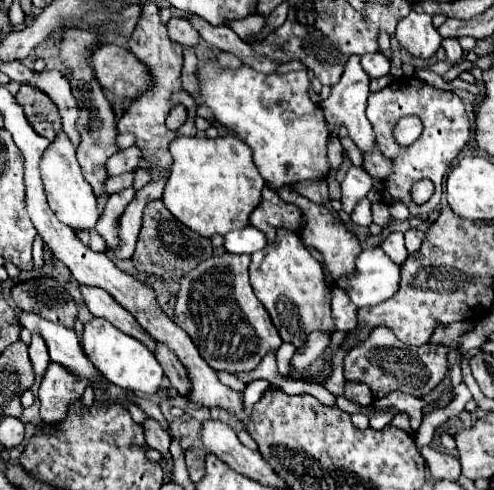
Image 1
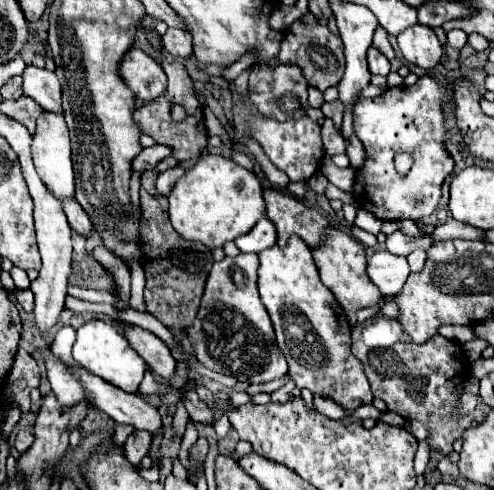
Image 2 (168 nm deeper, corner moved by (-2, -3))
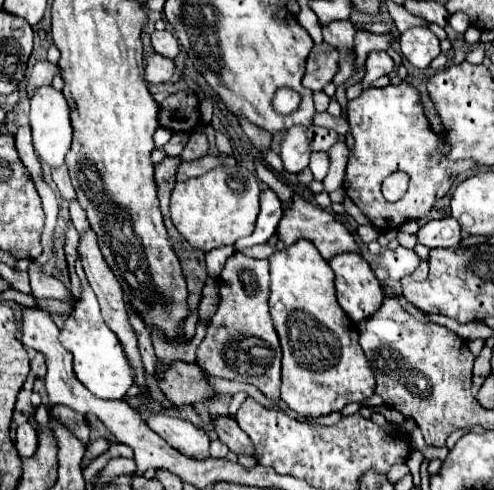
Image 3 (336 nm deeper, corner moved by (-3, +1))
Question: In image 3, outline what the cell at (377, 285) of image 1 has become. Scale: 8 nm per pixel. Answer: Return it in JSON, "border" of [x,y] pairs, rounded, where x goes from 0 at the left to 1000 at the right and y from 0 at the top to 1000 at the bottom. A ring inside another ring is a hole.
{"border":[[[804,504],[804,508],[779,508],[771,520],[767,520],[767,541],[779,545],[791,561],[791,569],[808,573],[816,569],[820,561],[832,561],[844,545],[848,545],[852,529],[848,520],[836,512],[836,508],[820,508],[820,504]]]}

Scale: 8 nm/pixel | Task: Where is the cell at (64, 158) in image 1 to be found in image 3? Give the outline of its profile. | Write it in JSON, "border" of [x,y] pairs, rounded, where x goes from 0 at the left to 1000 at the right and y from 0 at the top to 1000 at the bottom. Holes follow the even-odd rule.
{"border":[[[103,173],[75,178],[63,194],[63,263],[67,263],[67,300],[83,324],[99,333],[99,341],[119,341],[132,333],[132,316],[144,296],[148,263],[144,263],[144,235],[140,210],[123,186],[107,182]]]}

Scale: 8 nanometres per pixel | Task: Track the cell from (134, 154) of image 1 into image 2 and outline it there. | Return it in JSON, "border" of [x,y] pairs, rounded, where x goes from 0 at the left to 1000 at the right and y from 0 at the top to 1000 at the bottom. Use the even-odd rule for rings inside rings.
{"border":[[[308,296],[283,308],[283,316],[267,329],[267,349],[296,349],[308,345],[320,329],[328,329],[332,320],[344,316],[344,304],[336,304],[332,296]]]}

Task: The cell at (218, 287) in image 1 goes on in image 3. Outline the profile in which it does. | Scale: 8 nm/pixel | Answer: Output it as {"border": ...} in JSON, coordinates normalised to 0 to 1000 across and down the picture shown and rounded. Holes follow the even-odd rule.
{"border":[[[472,516],[443,561],[443,631],[431,643],[419,684],[399,712],[399,741],[411,757],[447,773],[480,773],[516,786],[536,810],[561,818],[569,786],[569,704],[545,643],[545,533],[512,529],[492,516]]]}

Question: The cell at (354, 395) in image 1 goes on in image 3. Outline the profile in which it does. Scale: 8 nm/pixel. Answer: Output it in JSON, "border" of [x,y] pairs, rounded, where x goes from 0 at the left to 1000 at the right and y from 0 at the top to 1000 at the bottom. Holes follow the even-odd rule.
{"border":[[[601,492],[545,524],[549,647],[573,708],[569,814],[609,847],[662,847],[759,802],[759,765],[727,708],[723,663],[678,610],[678,561],[630,492]]]}

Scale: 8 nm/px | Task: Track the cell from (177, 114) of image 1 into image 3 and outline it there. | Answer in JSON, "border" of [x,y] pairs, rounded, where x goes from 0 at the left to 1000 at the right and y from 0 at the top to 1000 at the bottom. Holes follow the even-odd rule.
{"border":[[[306,112],[294,124],[294,165],[298,169],[338,169],[354,149],[354,124],[330,112]]]}

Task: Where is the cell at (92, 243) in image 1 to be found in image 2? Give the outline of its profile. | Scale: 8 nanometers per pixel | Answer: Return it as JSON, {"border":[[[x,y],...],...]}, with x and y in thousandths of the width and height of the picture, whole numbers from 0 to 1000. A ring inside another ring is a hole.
{"border":[[[150,410],[150,414],[126,414],[126,422],[130,422],[130,435],[138,443],[142,467],[154,471],[166,484],[174,484],[174,480],[182,484],[182,476],[186,476],[186,451],[182,451],[178,435],[162,422],[162,414],[158,410]]]}

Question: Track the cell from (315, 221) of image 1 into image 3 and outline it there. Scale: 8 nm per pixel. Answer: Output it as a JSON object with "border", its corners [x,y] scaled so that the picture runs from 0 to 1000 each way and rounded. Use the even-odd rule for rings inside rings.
{"border":[[[690,516],[666,533],[678,553],[682,614],[715,659],[747,651],[775,614],[775,590],[747,537],[723,516]]]}

